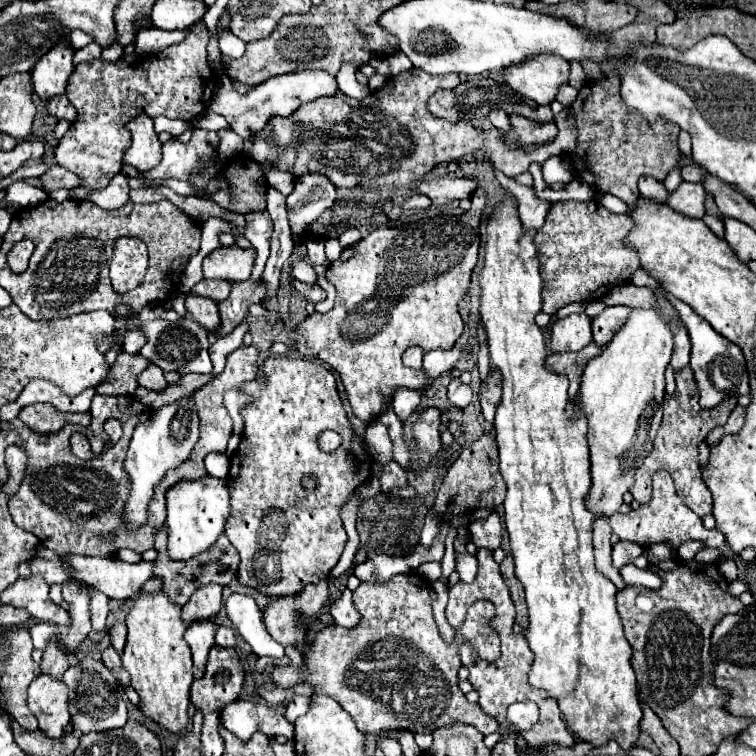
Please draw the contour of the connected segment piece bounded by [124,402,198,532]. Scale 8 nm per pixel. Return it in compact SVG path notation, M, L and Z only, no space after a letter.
M172 402L168 406L162 406L152 412L148 422L138 424L134 430L134 436L130 440L128 456L126 456L126 466L124 470L128 472L132 480L132 492L126 504L124 512L124 522L132 532L138 530L146 522L146 506L154 494L154 484L162 480L166 470L180 466L188 454L192 452L196 440L198 440L198 414L196 408L190 406L180 406L180 402Z

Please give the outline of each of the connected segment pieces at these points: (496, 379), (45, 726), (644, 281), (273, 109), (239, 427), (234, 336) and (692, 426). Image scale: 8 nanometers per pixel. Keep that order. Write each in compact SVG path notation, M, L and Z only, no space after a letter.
M490 366L490 374L480 382L478 398L480 398L482 414L484 414L486 422L492 426L496 406L500 404L500 398L502 398L502 376L494 366Z
M38 676L28 688L28 708L38 720L38 728L48 738L62 738L70 722L68 690L52 676Z
M638 268L638 272L630 278L630 282L632 282L632 284L636 284L636 286L648 286L652 292L658 288L656 280L652 280L646 272L642 272L642 268Z
M304 70L304 72L292 72L292 74L282 74L282 76L274 76L264 80L262 84L254 86L250 92L240 94L232 80L226 74L218 74L218 86L212 98L212 110L216 114L222 114L230 128L242 136L242 138L250 138L256 136L260 130L264 130L264 126L274 118L274 116L290 116L298 106L302 106L304 102L312 102L316 98L322 96L332 96L332 92L338 90L336 78L328 76L328 72L320 72L320 70Z
M228 390L228 394L224 394L224 406L234 422L234 434L242 434L244 430L244 420L240 416L240 406L246 404L250 398L244 394L244 392L238 392L238 390Z
M244 318L241 324L230 334L218 337L209 347L209 355L213 364L211 373L214 376L219 375L224 370L228 354L243 345L244 336L248 332L248 320Z
M684 366L682 370L676 372L676 392L670 394L670 412L664 412L658 436L654 440L654 450L648 454L648 458L644 460L644 464L636 470L636 482L632 486L632 494L634 500L638 500L640 504L646 504L652 496L652 476L658 470L666 470L672 474L674 486L678 488L678 496L686 502L688 508L692 508L698 516L706 516L712 510L712 494L708 492L708 488L704 488L704 482L700 478L700 466L698 466L698 444L708 436L708 432L720 424L724 424L724 420L728 420L732 408L736 406L736 396L724 398L716 408L700 408L698 404L698 386L692 374L690 366Z

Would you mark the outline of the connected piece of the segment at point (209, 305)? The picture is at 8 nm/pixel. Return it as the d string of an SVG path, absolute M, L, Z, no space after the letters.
M190 294L190 296L186 296L186 308L188 308L190 318L196 320L198 324L202 324L202 326L208 330L210 342L214 342L214 340L216 340L214 332L216 332L216 328L220 326L216 302L212 302L212 300L204 298L204 296Z

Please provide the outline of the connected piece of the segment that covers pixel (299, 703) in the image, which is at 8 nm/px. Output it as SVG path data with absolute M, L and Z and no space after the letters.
M302 695L295 696L288 704L285 717L294 723L297 717L306 714L310 706L310 698Z

